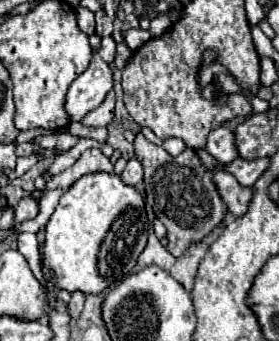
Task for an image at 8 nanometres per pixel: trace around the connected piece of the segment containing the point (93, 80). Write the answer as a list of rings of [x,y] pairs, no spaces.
[[[96,33],[90,35],[90,45],[94,49],[90,67],[70,85],[66,95],[66,111],[72,121],[80,121],[88,111],[100,107],[106,95],[114,89],[112,69],[98,53],[100,37]]]

